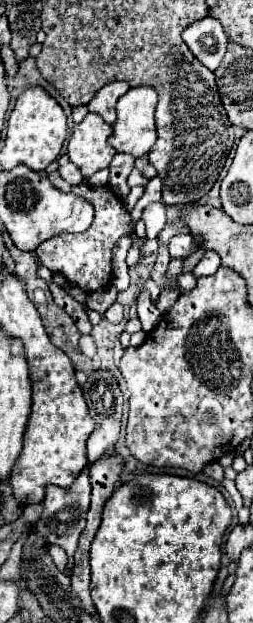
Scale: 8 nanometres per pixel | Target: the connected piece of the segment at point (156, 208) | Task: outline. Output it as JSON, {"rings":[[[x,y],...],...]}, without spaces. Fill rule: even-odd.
{"rings":[[[154,202],[144,210],[142,216],[146,224],[146,238],[156,238],[156,234],[166,226],[166,204],[164,202]]]}

